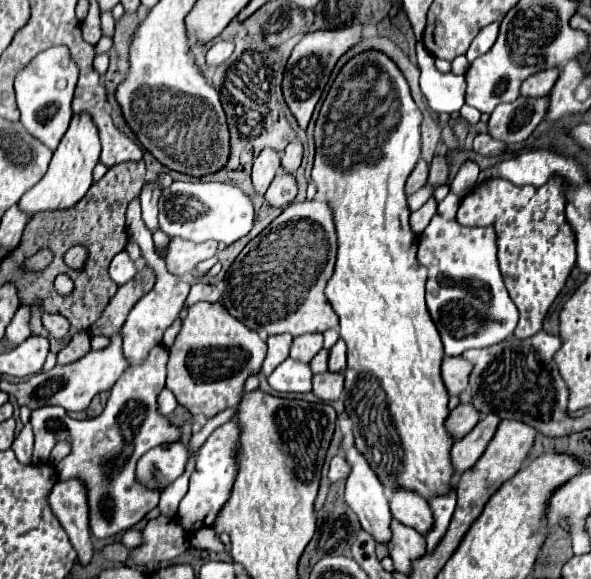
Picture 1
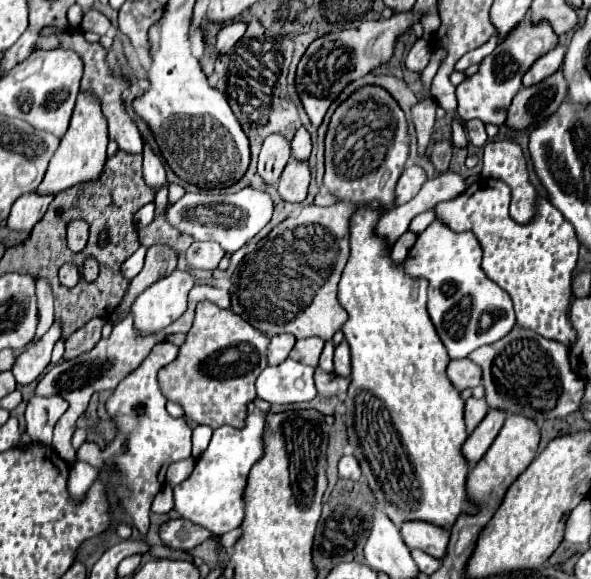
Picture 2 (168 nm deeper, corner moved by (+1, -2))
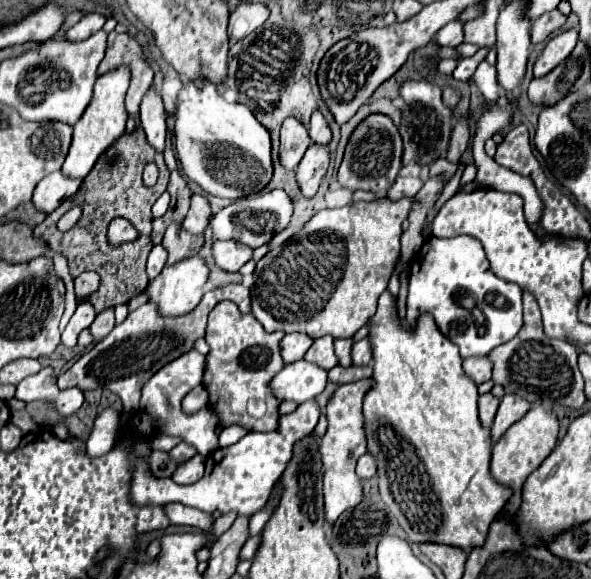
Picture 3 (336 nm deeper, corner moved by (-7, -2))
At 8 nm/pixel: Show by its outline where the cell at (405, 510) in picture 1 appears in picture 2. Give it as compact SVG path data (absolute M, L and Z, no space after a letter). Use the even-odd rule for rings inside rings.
M424 520L404 522L404 526L400 526L400 534L408 548L420 548L436 558L444 556L450 538L446 528L436 528L436 524L428 524Z

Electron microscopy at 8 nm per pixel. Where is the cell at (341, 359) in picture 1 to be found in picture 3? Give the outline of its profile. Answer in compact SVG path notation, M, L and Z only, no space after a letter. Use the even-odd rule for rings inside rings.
M368 338L360 340L354 344L352 348L352 360L356 366L364 366L364 364L370 364L372 362L372 348L368 344Z

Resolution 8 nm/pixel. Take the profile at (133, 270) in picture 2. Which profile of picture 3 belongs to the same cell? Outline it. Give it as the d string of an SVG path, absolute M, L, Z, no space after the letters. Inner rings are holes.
M154 246L152 252L150 252L150 256L148 256L148 266L146 266L150 280L156 278L162 272L162 268L166 266L166 260L168 260L166 248L164 246Z

